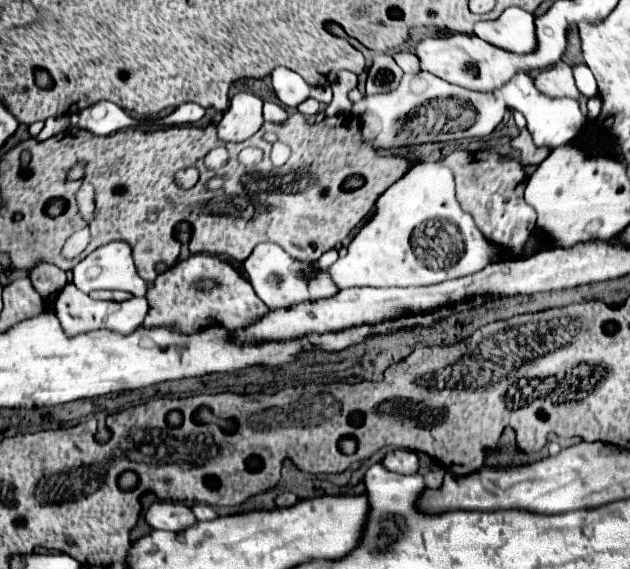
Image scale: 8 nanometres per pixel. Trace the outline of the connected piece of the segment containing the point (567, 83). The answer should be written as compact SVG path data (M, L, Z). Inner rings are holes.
M559 59L555 65L551 66L553 66L551 69L540 70L535 75L535 87L543 95L549 95L549 97L571 97L571 99L577 99L581 103L583 115L587 115L588 98L582 96L577 89L574 89L573 76L568 76L566 64L562 64L562 59Z

